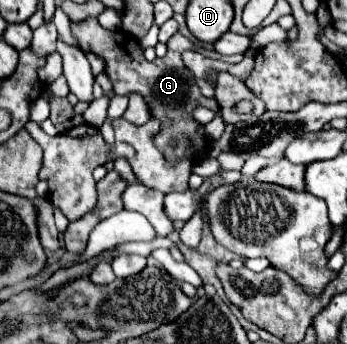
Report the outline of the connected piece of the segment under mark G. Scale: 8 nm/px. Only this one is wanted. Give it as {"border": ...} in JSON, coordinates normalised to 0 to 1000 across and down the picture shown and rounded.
{"border":[[[251,49],[228,67],[210,67],[205,61],[205,96],[210,108],[222,113],[228,137],[239,148],[268,148],[274,160],[297,166],[303,177],[303,218],[320,230],[326,241],[326,270],[331,276],[378,276],[378,270],[401,270],[424,311],[429,311],[429,328],[441,346],[458,346],[470,375],[464,387],[452,387],[441,398],[441,416],[458,422],[458,433],[481,439],[481,416],[493,410],[487,398],[504,387],[510,398],[527,398],[539,416],[516,433],[504,433],[504,451],[476,451],[487,474],[510,474],[522,468],[522,456],[533,456],[533,445],[550,445],[550,462],[562,468],[568,451],[573,451],[573,416],[579,416],[579,451],[591,445],[591,433],[602,439],[602,404],[591,398],[591,363],[562,352],[556,346],[556,323],[568,311],[597,311],[620,328],[637,323],[637,311],[625,305],[620,288],[597,288],[579,276],[556,218],[545,212],[545,201],[533,201],[533,183],[522,172],[527,148],[571,145],[588,163],[631,169],[648,180],[680,186],[700,174],[700,160],[666,160],[640,163],[620,154],[617,145],[597,145],[585,137],[568,137],[539,108],[527,108],[522,96],[504,96],[493,113],[487,113],[487,154],[470,166],[470,172],[452,172],[452,177],[424,177],[401,125],[378,113],[378,102],[360,102],[349,84],[331,84],[331,90],[314,90],[303,78],[291,78],[291,67],[274,55],[274,49]]]}

